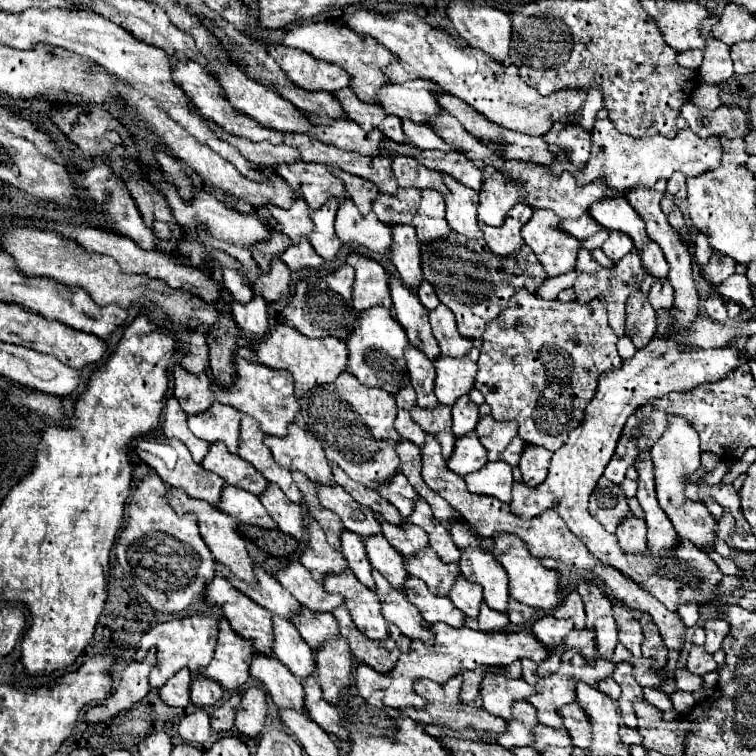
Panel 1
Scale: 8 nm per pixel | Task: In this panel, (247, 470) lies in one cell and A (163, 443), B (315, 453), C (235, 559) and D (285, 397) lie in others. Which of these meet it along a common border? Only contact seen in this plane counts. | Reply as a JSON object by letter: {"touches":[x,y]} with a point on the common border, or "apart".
{"A":{"touches":[213,473]},"B":"apart","C":"apart","D":"apart"}

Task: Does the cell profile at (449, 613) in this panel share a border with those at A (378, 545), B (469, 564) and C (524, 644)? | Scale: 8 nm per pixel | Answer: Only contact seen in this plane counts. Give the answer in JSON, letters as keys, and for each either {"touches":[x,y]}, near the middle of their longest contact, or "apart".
{"A":{"touches":[406,584]},"B":"apart","C":{"touches":[447,624]}}

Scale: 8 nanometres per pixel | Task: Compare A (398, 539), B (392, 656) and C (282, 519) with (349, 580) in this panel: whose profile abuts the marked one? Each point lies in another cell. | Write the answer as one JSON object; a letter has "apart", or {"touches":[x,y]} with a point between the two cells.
{"A":"apart","B":{"touches":[359,629]},"C":"apart"}

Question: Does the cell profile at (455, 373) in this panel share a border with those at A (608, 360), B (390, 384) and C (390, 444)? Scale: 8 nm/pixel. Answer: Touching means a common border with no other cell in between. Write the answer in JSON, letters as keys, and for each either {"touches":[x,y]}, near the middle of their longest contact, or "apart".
{"A":{"touches":[476,374]},"B":"apart","C":"apart"}

